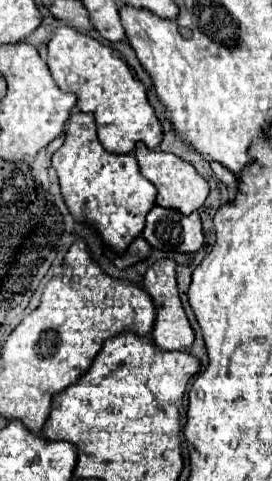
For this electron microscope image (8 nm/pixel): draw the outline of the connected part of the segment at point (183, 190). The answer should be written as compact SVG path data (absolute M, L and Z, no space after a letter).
M137 144L135 156L139 160L141 174L149 182L153 182L155 188L157 188L157 204L161 204L165 208L175 208L181 214L197 212L205 204L207 194L209 194L209 186L207 186L207 182L197 174L197 170L189 162L185 162L185 160L181 160L175 154L169 154L169 152L149 150L145 144Z

